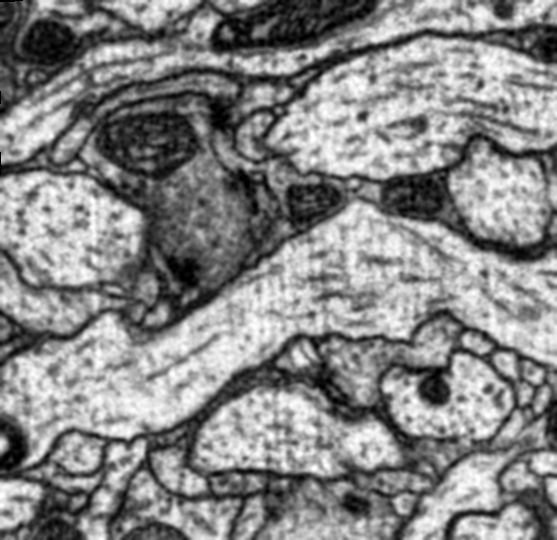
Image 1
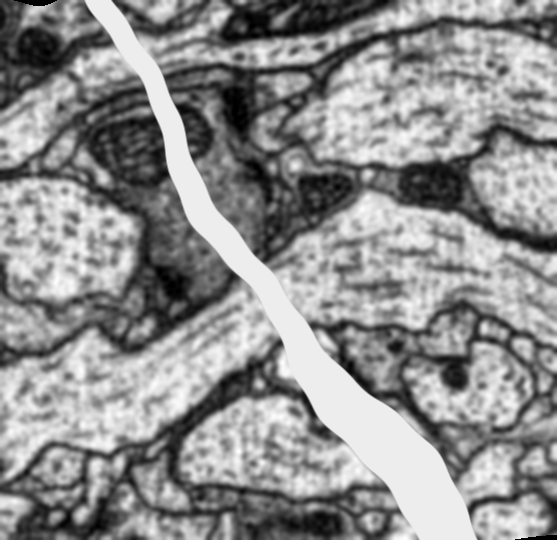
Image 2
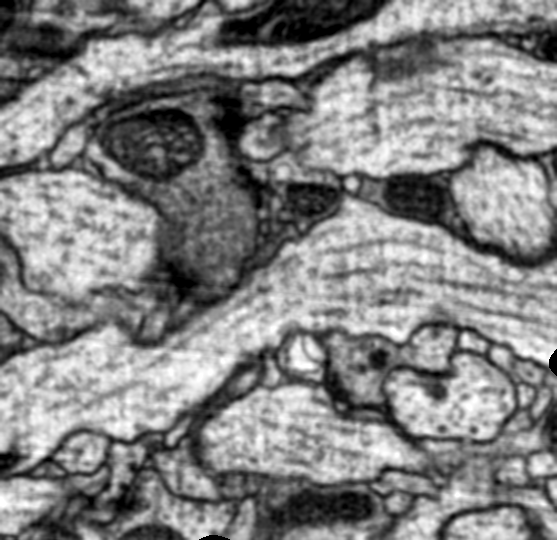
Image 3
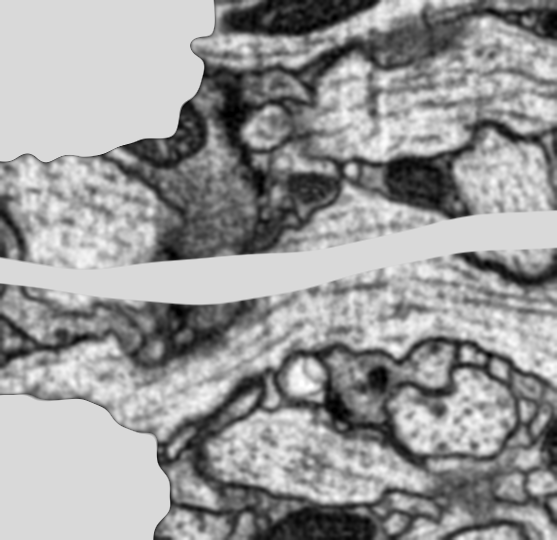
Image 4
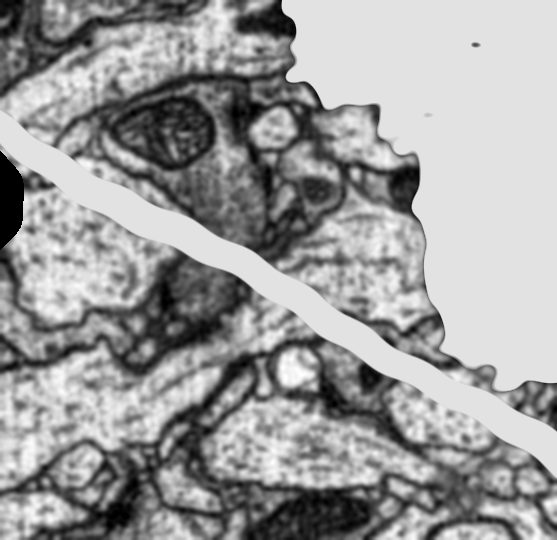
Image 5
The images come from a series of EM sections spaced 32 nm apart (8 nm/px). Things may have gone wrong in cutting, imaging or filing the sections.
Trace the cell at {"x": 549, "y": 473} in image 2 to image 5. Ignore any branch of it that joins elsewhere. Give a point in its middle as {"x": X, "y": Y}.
{"x": 499, "y": 479}

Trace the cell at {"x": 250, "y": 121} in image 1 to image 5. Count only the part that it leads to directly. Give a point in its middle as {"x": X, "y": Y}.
{"x": 273, "y": 129}

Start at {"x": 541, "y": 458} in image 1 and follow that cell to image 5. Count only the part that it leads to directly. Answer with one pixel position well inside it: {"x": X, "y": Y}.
{"x": 530, "y": 482}

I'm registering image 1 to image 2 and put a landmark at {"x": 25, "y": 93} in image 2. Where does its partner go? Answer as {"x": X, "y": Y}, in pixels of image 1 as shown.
{"x": 35, "y": 87}

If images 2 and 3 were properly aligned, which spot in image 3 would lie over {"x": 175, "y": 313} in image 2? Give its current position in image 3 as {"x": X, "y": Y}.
{"x": 186, "y": 306}

